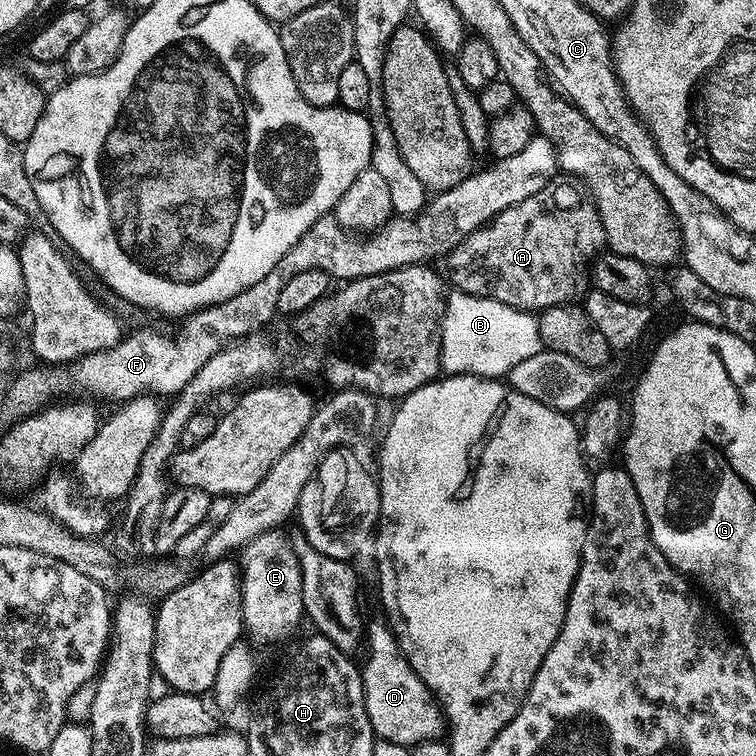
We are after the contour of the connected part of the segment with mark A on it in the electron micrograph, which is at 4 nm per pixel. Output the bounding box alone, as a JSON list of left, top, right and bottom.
[446,178,606,314]

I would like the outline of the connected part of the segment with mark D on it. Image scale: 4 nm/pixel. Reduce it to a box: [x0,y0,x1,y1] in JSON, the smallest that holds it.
[360,619,446,746]

